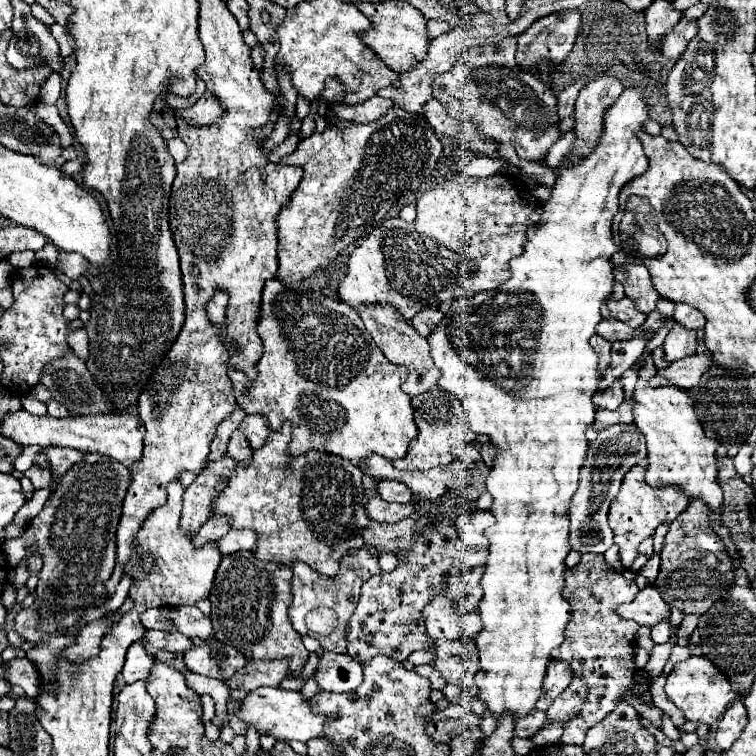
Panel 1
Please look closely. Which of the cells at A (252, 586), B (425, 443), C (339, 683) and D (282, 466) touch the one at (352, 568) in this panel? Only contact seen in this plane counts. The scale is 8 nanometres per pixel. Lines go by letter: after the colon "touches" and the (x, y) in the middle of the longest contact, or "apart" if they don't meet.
A: touches (290, 604)
B: apart
C: touches (334, 652)
D: touches (323, 574)

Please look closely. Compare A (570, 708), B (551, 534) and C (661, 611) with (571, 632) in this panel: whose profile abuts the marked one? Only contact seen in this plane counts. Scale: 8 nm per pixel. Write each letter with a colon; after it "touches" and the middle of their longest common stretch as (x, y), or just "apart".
A: touches (583, 698)
B: touches (570, 617)
C: touches (623, 616)

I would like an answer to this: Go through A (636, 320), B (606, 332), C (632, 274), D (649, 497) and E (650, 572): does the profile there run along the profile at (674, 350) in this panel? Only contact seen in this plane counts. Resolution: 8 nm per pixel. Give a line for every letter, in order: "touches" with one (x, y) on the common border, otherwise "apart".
A: apart
B: apart
C: apart
D: apart
E: apart

